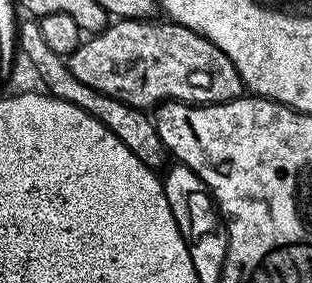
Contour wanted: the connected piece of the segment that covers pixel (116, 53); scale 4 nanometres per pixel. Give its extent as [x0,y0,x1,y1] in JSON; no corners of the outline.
[66,19,244,109]

